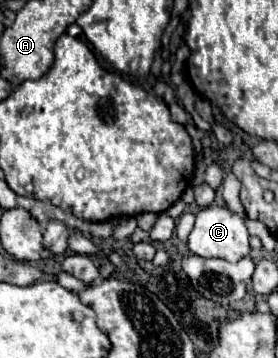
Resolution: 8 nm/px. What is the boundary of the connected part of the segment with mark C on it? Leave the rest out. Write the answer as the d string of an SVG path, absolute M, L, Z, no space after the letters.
M204 207L200 209L200 213L196 215L196 225L188 237L188 249L194 255L200 257L220 257L226 261L238 261L242 257L250 255L250 245L248 245L248 229L246 229L246 221L232 213L228 207Z

